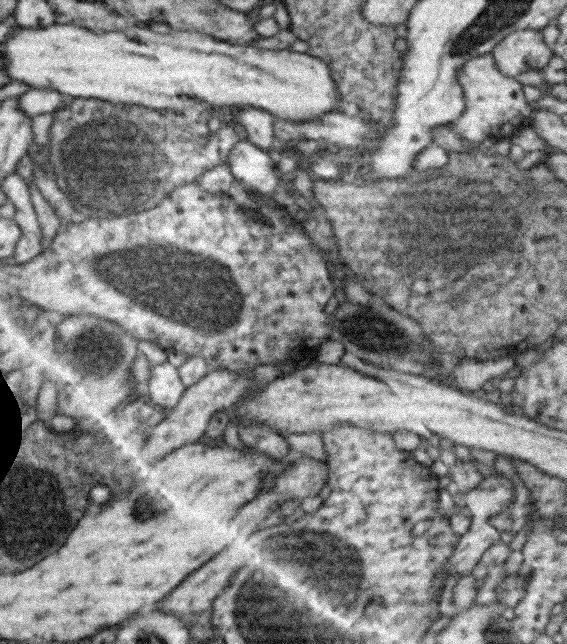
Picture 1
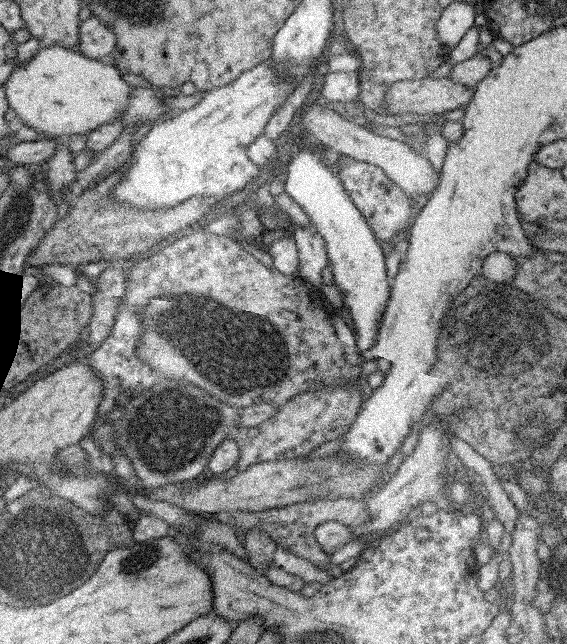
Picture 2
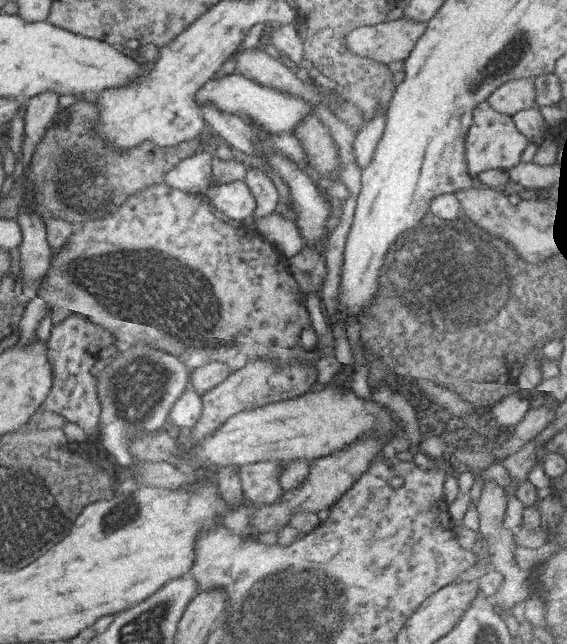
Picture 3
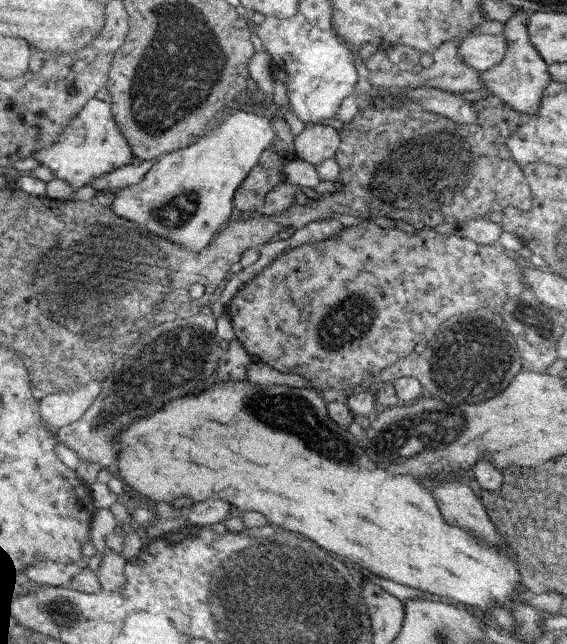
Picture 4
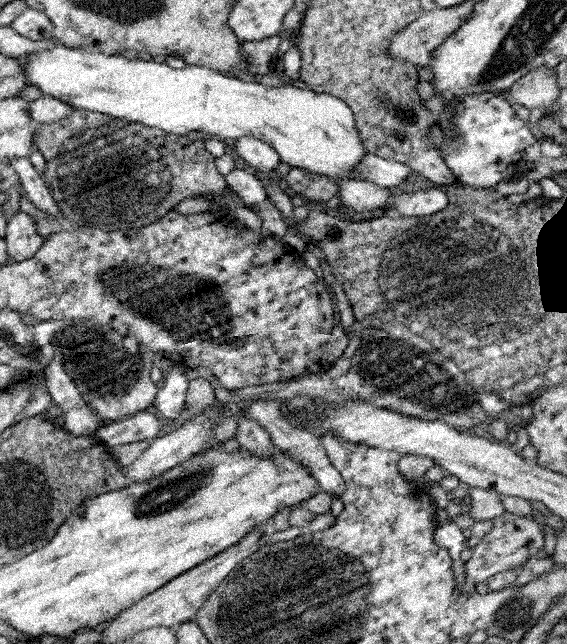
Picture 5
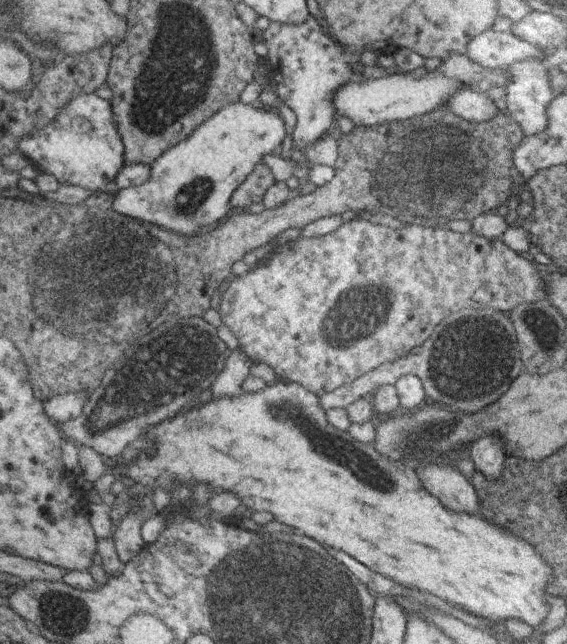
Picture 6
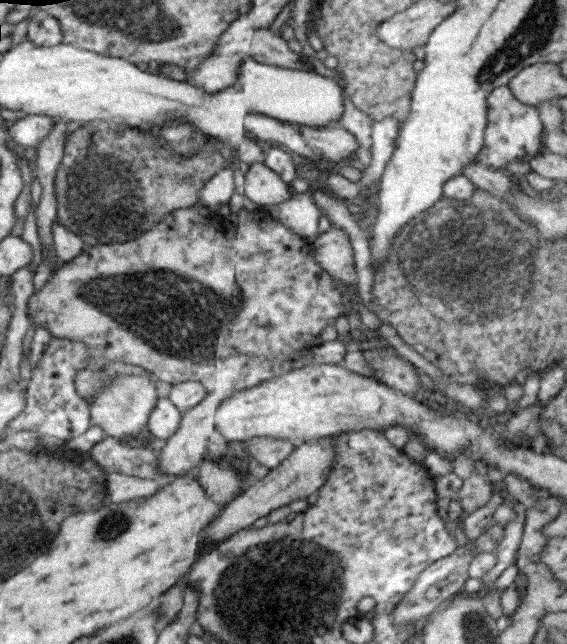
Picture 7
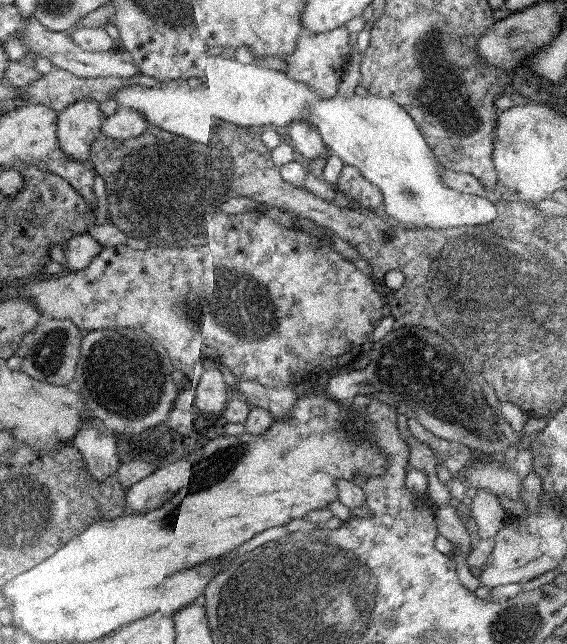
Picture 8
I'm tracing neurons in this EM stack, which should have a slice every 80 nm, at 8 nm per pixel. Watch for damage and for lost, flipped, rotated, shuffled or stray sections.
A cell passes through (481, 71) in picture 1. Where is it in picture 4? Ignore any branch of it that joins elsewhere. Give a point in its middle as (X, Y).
(92, 146)

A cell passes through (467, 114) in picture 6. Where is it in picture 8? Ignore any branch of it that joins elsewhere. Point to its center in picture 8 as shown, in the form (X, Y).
(125, 124)

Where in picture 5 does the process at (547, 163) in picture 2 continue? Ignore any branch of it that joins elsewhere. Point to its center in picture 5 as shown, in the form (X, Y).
(539, 89)

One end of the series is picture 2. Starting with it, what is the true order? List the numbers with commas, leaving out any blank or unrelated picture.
2, 3, 7, 1, 5, 8, 6, 4

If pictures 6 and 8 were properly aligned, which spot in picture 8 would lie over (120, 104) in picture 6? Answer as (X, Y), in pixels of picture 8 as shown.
(494, 114)

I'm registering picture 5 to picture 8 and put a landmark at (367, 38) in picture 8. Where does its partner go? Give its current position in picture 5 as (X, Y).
(302, 37)

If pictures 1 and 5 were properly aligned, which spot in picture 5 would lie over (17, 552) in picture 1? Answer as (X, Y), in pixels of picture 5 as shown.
(5, 547)

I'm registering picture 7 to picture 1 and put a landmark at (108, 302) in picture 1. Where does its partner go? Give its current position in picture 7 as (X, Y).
(107, 329)

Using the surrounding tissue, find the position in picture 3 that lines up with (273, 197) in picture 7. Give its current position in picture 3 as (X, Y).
(255, 210)

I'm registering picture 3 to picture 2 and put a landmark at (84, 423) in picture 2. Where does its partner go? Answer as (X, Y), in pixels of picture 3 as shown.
(50, 384)

